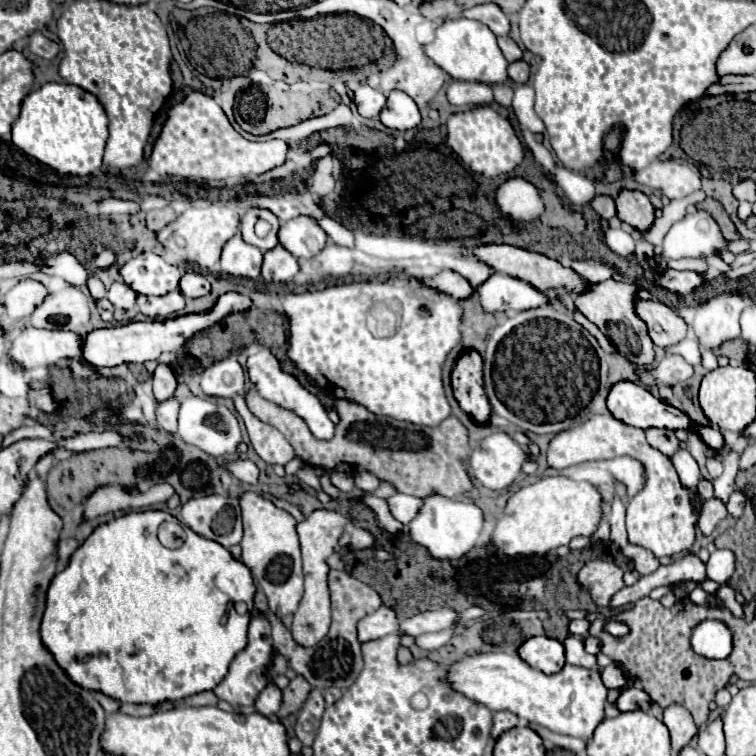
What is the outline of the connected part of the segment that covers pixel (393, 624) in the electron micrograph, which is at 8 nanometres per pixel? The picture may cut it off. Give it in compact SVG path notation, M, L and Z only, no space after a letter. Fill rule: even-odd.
M382 606L358 622L358 640L362 644L380 640L386 634L392 634L396 630L398 630L398 618L396 618L394 610Z

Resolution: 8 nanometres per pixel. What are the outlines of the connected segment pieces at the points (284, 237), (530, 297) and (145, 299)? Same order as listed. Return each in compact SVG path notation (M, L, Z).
M298 216L280 226L280 244L296 258L314 258L326 246L326 232L310 216Z
M492 274L476 292L478 302L486 312L508 312L508 310L528 310L538 306L548 306L548 296L536 290L532 284L512 278Z
M174 290L166 296L138 296L138 308L144 316L154 320L166 320L184 310L184 296L180 290Z

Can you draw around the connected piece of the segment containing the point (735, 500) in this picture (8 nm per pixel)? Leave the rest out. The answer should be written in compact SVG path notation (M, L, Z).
M738 490L732 492L730 500L726 502L726 510L728 510L728 514L730 514L734 520L738 520L738 518L742 516L742 510L744 510L744 496L742 496Z

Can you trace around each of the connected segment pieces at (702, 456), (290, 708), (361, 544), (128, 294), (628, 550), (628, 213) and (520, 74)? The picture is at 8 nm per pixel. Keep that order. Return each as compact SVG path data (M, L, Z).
M688 434L690 442L688 442L688 452L692 454L692 458L698 462L700 466L700 474L704 480L710 480L710 474L706 470L706 458L708 458L708 450L706 446L700 442L700 438L696 438L696 434Z
M296 676L294 680L290 680L290 684L284 688L284 696L282 696L282 706L276 712L278 718L284 718L288 714L296 714L300 710L300 706L304 704L304 698L308 696L310 684L306 682L304 676Z
M352 528L352 546L354 548L358 548L358 550L364 550L364 548L370 548L370 546L374 546L374 536L368 532L368 530L364 530L364 528Z
M114 282L108 290L108 300L114 304L114 308L130 310L136 306L136 292L124 282Z
M628 544L622 552L634 562L634 568L636 568L636 572L638 572L640 576L646 576L646 574L654 572L654 570L660 566L658 558L656 558L650 550L646 550L646 548L640 548L640 546L632 546L632 544Z
M622 190L616 198L618 218L640 232L648 232L656 220L654 206L646 194L636 190Z
M516 60L508 64L508 78L514 84L524 84L528 82L528 64L524 60Z

